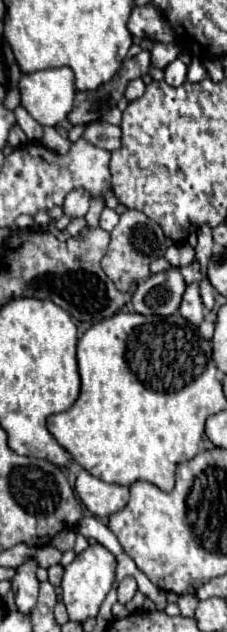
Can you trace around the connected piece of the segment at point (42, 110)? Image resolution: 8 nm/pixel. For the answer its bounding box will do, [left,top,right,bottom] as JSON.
[18,67,76,127]

